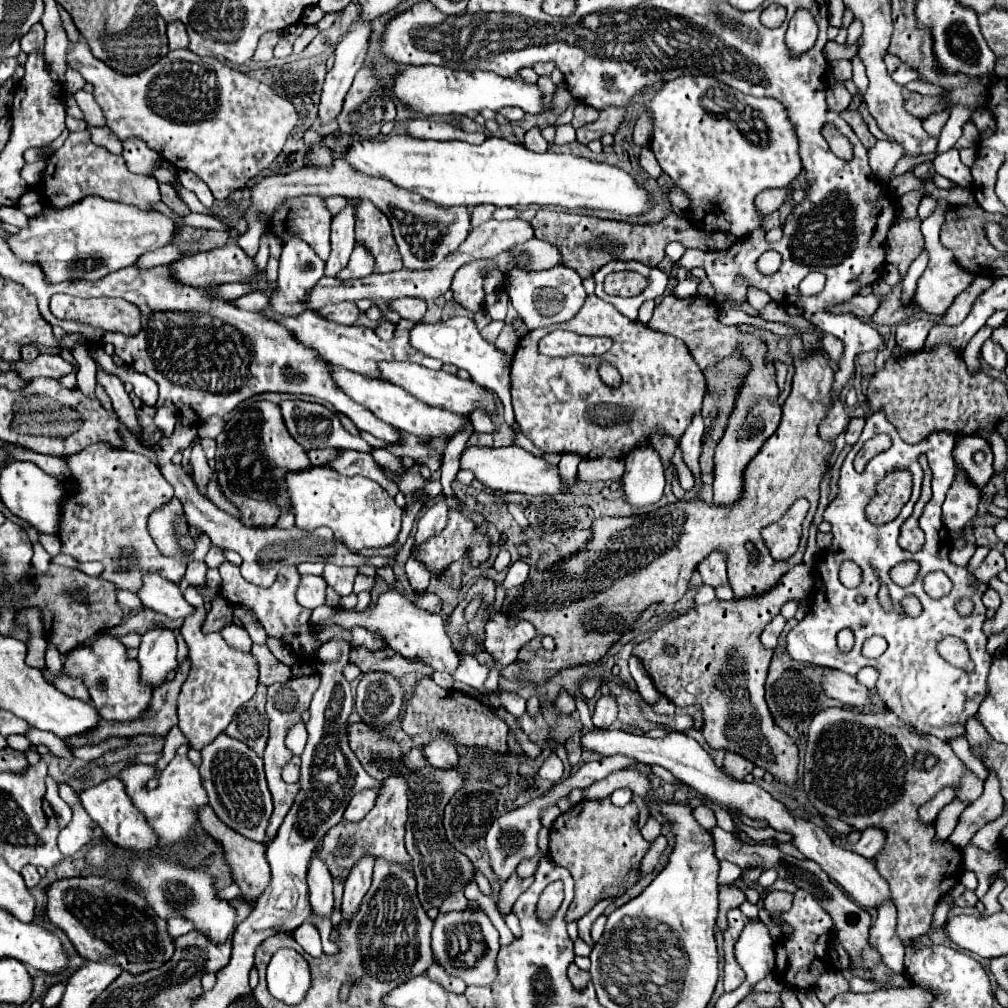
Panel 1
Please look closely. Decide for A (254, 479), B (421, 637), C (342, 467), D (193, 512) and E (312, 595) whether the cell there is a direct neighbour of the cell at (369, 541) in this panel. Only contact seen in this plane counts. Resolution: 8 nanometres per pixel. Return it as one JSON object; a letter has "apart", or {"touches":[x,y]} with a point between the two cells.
{"A":{"touches":[286,484]},"B":"apart","C":{"touches":[363,476]},"D":{"touches":[331,532]},"E":"apart"}

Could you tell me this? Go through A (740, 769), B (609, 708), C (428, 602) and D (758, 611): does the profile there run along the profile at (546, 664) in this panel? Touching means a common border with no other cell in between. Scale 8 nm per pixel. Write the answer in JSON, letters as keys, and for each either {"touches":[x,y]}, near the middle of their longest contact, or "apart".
{"A":"apart","B":"apart","C":"apart","D":{"touches":[771,587]}}

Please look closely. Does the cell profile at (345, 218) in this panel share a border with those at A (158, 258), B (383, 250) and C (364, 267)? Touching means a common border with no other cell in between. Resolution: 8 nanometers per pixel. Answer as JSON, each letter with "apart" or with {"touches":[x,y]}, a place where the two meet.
{"A":"apart","B":{"touches":[354,222]},"C":{"touches":[347,261]}}

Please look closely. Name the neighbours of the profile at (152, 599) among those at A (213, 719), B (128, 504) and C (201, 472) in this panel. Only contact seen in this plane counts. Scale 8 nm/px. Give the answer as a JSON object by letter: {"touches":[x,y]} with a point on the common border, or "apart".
{"A":{"touches":[189,604]},"B":{"touches":[158,575]},"C":"apart"}

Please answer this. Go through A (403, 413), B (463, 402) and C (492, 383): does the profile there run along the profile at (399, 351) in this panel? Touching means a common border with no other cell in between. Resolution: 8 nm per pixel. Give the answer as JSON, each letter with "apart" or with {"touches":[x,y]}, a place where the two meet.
{"A":{"touches":[357,372]},"B":{"touches":[405,361]},"C":{"touches":[421,351]}}

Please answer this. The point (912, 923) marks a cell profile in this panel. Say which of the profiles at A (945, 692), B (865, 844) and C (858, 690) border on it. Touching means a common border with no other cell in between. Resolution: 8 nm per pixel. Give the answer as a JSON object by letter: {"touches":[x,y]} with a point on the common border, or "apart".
{"A":{"touches":[916,729]},"B":{"touches":[884,836]},"C":{"touches":[850,706]}}

